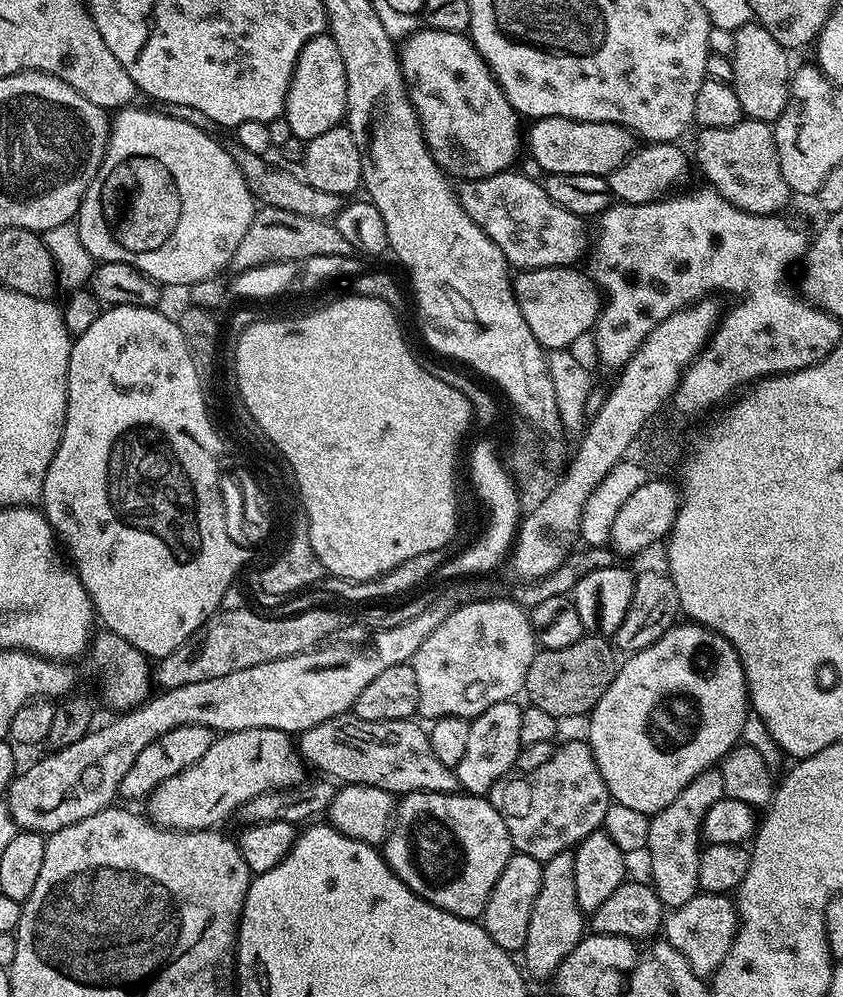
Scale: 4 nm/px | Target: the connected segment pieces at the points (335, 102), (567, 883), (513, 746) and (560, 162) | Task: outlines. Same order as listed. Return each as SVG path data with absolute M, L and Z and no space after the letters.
M321 34L304 47L298 58L284 115L290 122L293 137L307 142L337 127L347 111L346 66L342 66L342 54L338 54L338 46L331 34Z
M569 850L543 861L542 890L538 890L538 898L534 898L530 930L522 949L522 964L531 979L532 976L536 980L555 977L556 968L562 966L570 950L586 935L586 914L578 906L578 889L574 882L575 857L575 851Z
M515 699L498 702L471 721L466 754L454 769L460 788L467 795L487 797L488 791L516 768L516 759L522 747L520 742L522 708L516 703Z
M542 116L535 121L532 129L526 132L526 148L531 159L538 162L541 173L544 174L598 174L607 177L622 161L631 156L637 147L638 140L631 128L622 128L619 124L606 122L582 122L557 116Z

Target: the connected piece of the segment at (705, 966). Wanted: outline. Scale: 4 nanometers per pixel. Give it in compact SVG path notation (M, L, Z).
M700 892L690 902L671 909L662 925L663 939L686 958L690 970L702 978L710 978L722 966L730 946L736 941L738 913L733 897L719 892Z

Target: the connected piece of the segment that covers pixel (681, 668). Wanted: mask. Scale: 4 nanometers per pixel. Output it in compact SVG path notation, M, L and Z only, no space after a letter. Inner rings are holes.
M691 622L673 624L669 632L662 634L662 638L658 638L658 642L646 646L641 652L631 653L625 660L628 661L625 664L623 661L617 667L614 682L610 682L606 694L602 694L602 698L594 705L587 717L588 736L586 735L586 742L592 747L594 762L598 762L598 770L606 782L609 797L615 803L630 806L630 810L638 810L651 817L653 814L661 812L666 806L670 806L670 802L674 802L674 798L678 798L678 794L682 794L682 790L686 790L686 786L690 786L690 782L694 782L694 778L698 778L698 774L715 769L724 759L724 755L731 748L736 747L738 741L743 737L740 735L744 732L744 723L747 722L748 716L750 720L748 684L744 680L742 662L731 642L722 634Z

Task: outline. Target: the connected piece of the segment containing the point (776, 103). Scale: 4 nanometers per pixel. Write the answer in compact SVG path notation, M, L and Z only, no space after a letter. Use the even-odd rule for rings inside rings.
M751 22L735 32L733 52L730 55L733 66L731 86L742 102L745 117L750 120L776 121L786 110L788 91L792 88L794 64L788 61L789 49L776 41L761 24Z

